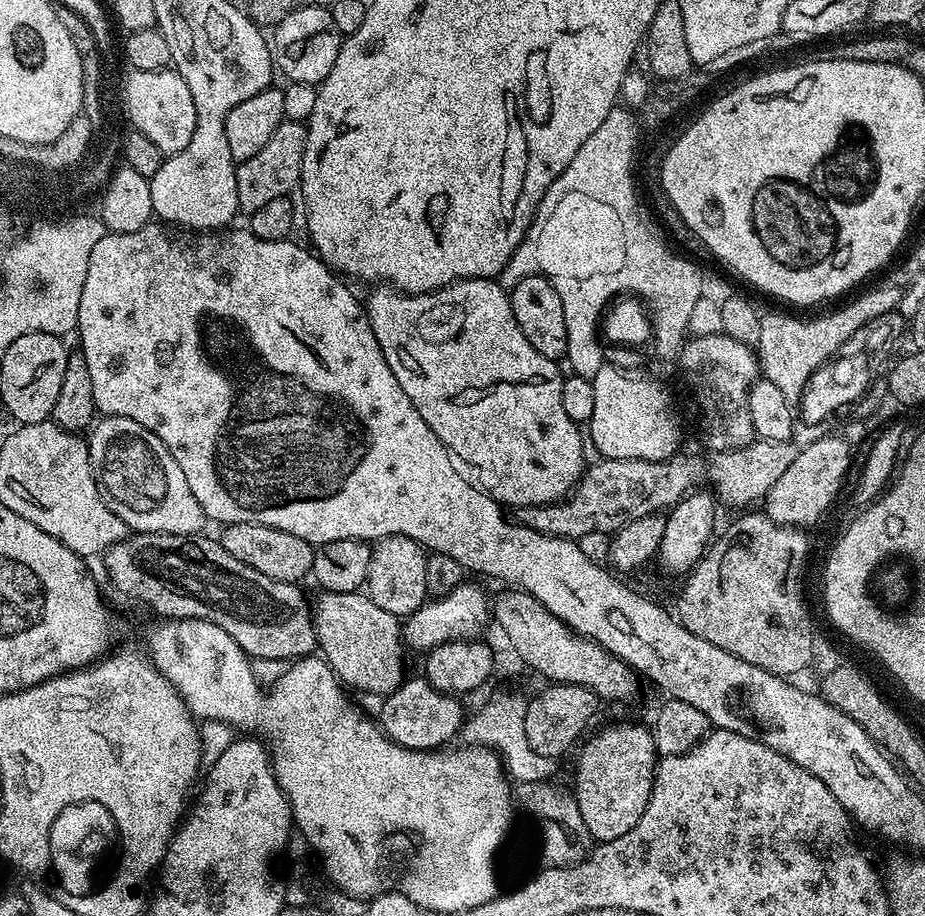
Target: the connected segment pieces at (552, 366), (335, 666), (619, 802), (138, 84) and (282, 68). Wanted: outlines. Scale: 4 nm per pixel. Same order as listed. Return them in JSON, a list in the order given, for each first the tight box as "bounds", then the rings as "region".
[{"bounds":[366,278,586,510],"region":[[[489,278],[487,280],[455,280],[454,283],[440,288],[434,293],[431,292],[417,292],[415,294],[405,294],[391,286],[376,286],[372,293],[369,294],[368,300],[366,296],[366,311],[368,313],[368,321],[374,330],[374,338],[378,338],[378,346],[382,350],[382,354],[386,358],[386,366],[390,366],[390,370],[394,370],[394,378],[398,378],[398,386],[402,386],[402,390],[406,390],[406,398],[410,398],[410,402],[414,402],[414,406],[418,410],[418,414],[422,414],[422,418],[426,422],[426,426],[430,426],[430,430],[434,430],[434,434],[440,439],[442,443],[452,453],[453,457],[461,465],[469,464],[470,467],[476,471],[474,480],[483,491],[487,492],[489,496],[496,499],[497,504],[507,506],[509,509],[515,510],[518,508],[529,508],[531,504],[554,504],[564,499],[573,488],[576,487],[580,477],[584,475],[586,467],[586,459],[584,460],[584,444],[586,448],[586,440],[580,437],[581,425],[571,420],[570,415],[566,414],[565,407],[562,406],[562,388],[565,382],[565,377],[560,376],[560,364],[555,360],[546,358],[546,354],[538,354],[538,350],[534,350],[534,346],[530,346],[530,341],[527,340],[526,334],[522,334],[522,330],[518,326],[518,322],[514,318],[514,310],[512,309],[512,297],[502,285],[495,279]]]},{"bounds":[314,591,406,698],"region":[[[321,591],[319,595],[314,600],[316,643],[336,679],[349,689],[373,692],[377,698],[389,696],[406,679],[406,645],[401,621],[394,614],[382,610],[382,606],[375,604],[363,591]]]},{"bounds":[574,724,658,842],"region":[[[612,724],[609,728],[604,728],[601,732],[590,736],[583,741],[584,749],[581,750],[580,757],[576,760],[574,795],[578,810],[581,811],[586,830],[596,842],[622,838],[622,834],[634,830],[638,818],[642,818],[646,810],[646,802],[650,802],[652,778],[656,774],[658,763],[654,738],[651,731],[645,725],[643,728],[640,724]]]},{"bounds":[124,67,196,157],"region":[[[171,67],[162,70],[135,70],[127,73],[128,81],[124,84],[124,108],[128,111],[131,127],[137,132],[146,134],[154,146],[158,146],[164,157],[178,154],[178,150],[186,150],[190,138],[194,138],[196,111],[194,98],[190,95],[190,86],[186,86],[186,78]]]},{"bounds":[270,6,342,86],"region":[[[306,6],[302,10],[294,10],[294,14],[286,14],[282,22],[275,24],[271,32],[270,51],[274,68],[279,75],[281,72],[285,76],[285,81],[319,86],[324,83],[330,70],[334,70],[334,58],[338,58],[342,37],[327,7]]]}]

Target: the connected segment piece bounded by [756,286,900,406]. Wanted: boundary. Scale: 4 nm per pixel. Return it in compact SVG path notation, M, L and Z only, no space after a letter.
M877 286L873 292L864 292L857 300L849 302L845 308L837 310L833 316L820 316L810 320L794 318L780 312L763 313L760 317L760 336L757 342L757 359L761 373L774 382L785 395L788 404L799 405L806 382L814 370L838 352L843 344L868 324L879 321L888 311L900 303L900 292L894 288Z

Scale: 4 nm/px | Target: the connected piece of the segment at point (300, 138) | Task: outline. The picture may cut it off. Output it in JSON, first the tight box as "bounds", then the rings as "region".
{"bounds":[236,120,307,214],"region":[[[286,120],[274,130],[266,146],[254,154],[254,158],[246,158],[246,162],[236,165],[236,185],[238,186],[238,206],[240,212],[251,214],[266,206],[273,198],[282,198],[297,191],[300,183],[300,167],[302,154],[306,150],[307,127],[299,120]]]}

